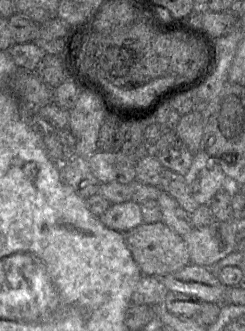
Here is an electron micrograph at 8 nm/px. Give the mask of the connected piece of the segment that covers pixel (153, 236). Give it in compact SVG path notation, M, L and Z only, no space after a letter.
M163 221L143 222L125 233L125 238L133 259L145 275L160 278L191 263L183 237Z

